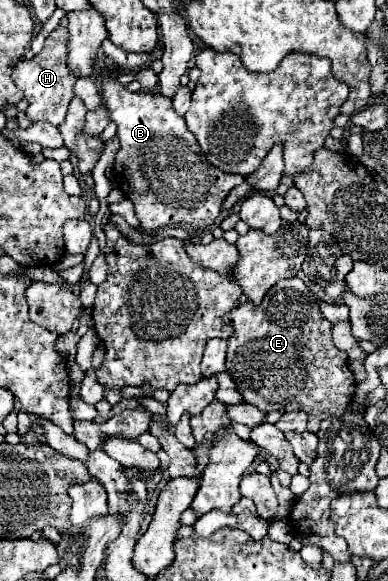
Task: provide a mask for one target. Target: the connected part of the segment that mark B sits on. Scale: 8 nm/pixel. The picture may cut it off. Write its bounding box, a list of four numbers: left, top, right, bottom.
[102,80,244,232]

